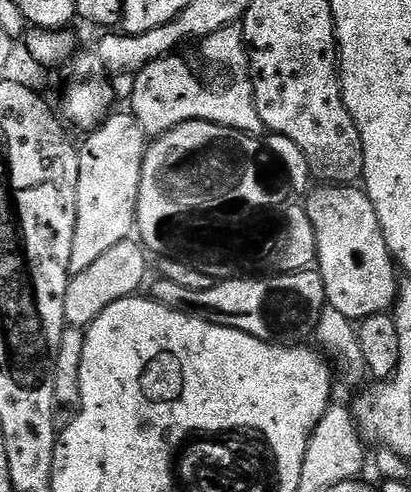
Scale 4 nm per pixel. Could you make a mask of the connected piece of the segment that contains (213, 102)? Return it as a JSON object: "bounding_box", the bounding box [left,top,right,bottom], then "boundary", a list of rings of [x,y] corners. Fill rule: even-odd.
{"bounding_box":[128,21,265,138],"boundary":[[[241,21],[221,27],[202,41],[204,58],[212,66],[218,66],[223,76],[218,82],[206,84],[180,58],[181,55],[162,56],[148,63],[135,73],[136,85],[128,97],[131,115],[137,118],[147,137],[157,138],[170,129],[188,121],[208,121],[234,129],[250,138],[265,133],[263,119],[256,108],[254,81],[250,76],[250,56],[247,54]]]}

